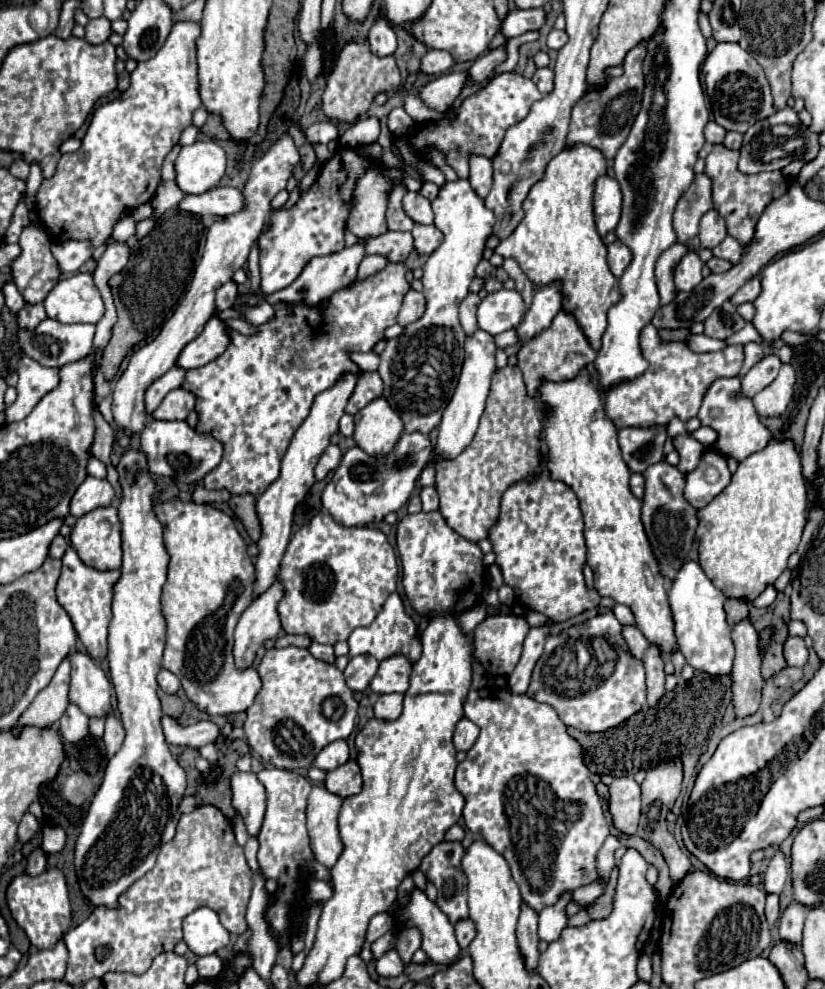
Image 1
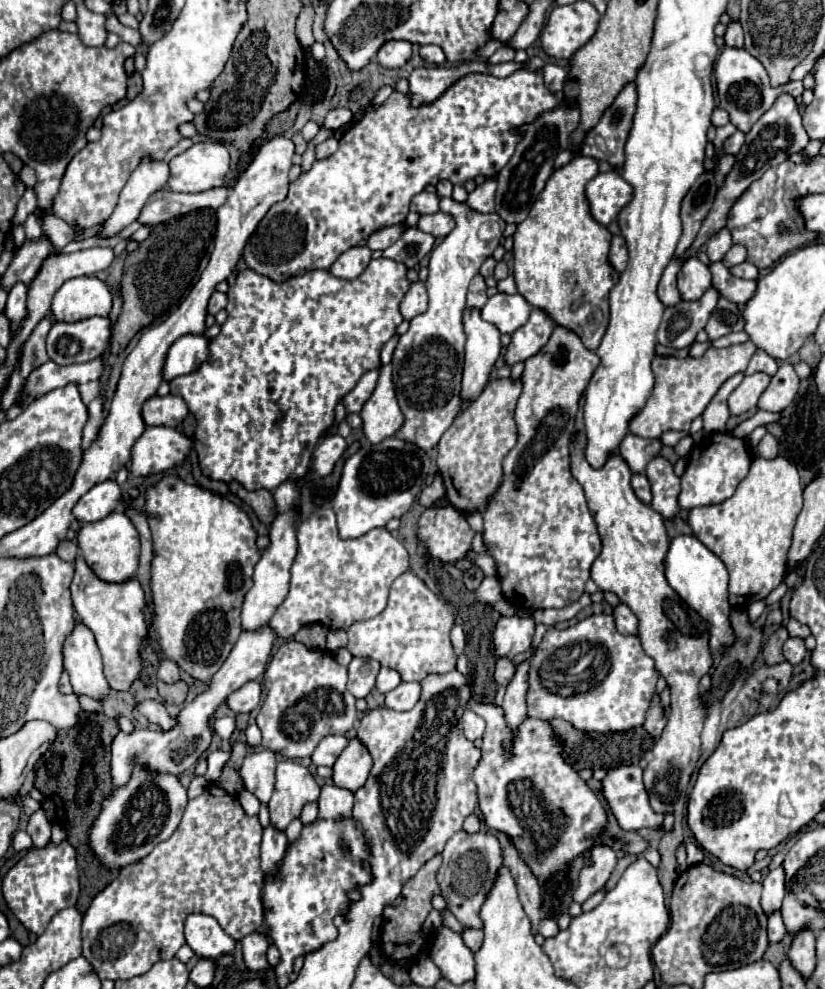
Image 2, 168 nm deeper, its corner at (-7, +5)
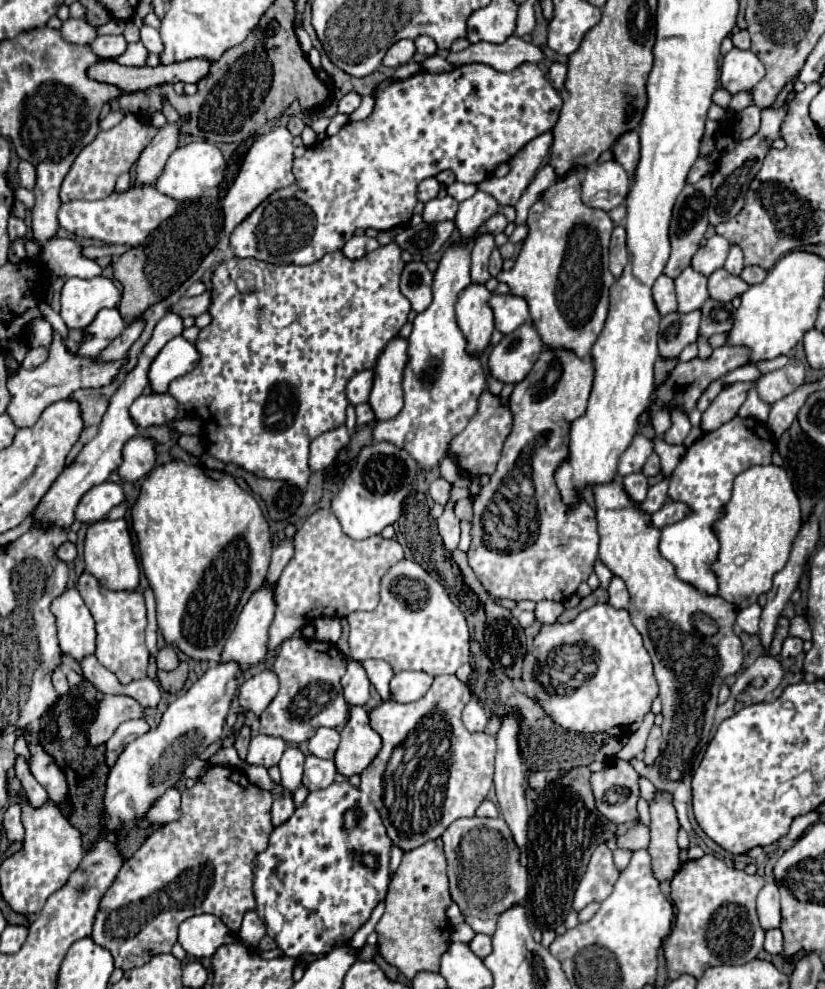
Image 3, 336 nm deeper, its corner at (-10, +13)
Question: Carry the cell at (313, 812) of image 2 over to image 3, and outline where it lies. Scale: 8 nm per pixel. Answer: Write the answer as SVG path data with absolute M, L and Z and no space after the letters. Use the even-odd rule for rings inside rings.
M309 755L305 761L305 775L303 775L303 783L307 785L309 791L317 791L323 787L329 787L335 781L337 775L337 767L333 761L327 759L319 759Z

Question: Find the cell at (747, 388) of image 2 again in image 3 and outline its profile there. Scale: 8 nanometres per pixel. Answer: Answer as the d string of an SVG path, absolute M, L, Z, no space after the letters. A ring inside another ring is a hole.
M733 383L729 387L725 387L709 405L709 409L703 413L701 417L701 431L709 433L713 429L719 429L723 423L731 421L739 407L743 405L747 391L751 389L751 383Z

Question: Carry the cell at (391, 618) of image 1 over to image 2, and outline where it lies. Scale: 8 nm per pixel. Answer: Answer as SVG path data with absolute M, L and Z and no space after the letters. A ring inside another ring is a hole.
M402 573L390 589L386 609L368 621L348 627L348 651L354 657L378 659L382 667L400 669L402 681L422 681L430 673L448 673L456 665L450 643L454 615L442 599L438 599L422 579L414 573Z

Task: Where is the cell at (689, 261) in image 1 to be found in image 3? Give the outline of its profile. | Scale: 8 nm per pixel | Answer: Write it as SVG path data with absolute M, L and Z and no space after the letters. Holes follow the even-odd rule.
M687 267L677 279L675 279L675 293L677 293L677 311L679 313L691 313L701 309L707 293L707 277Z

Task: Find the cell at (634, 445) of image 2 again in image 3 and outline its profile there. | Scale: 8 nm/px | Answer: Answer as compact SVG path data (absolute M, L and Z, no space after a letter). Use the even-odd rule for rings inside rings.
M635 435L635 439L631 441L631 445L629 445L629 447L625 449L625 453L619 457L617 473L619 473L621 477L631 475L631 473L639 473L651 453L653 453L653 441L645 439L643 435Z

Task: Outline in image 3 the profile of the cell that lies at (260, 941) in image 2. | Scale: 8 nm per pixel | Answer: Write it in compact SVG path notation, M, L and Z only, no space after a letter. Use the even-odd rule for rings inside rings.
M253 909L247 911L245 917L243 917L243 925L241 925L241 929L239 929L239 937L241 937L247 945L259 945L261 937L265 935L265 931L267 931L267 927L265 927L265 923L257 917L257 913L255 913Z

